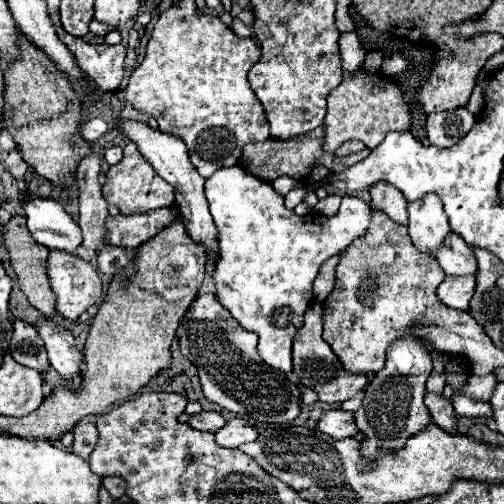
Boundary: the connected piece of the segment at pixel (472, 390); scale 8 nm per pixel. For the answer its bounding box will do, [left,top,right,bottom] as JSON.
[458,374,498,402]

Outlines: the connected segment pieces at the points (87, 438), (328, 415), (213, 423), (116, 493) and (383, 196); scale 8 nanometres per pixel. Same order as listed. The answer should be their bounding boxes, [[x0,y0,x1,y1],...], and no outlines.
[[72,424,98,460],[318,410,360,440],[188,410,226,432],[102,476,126,500],[370,182,408,224]]

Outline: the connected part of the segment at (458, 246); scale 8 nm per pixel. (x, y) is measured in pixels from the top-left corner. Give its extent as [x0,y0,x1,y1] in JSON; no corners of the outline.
[434,232,476,276]

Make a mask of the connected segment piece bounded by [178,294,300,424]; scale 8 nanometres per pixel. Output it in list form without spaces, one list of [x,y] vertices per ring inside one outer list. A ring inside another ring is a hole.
[[[214,294],[198,296],[192,302],[190,310],[184,316],[184,328],[180,328],[178,336],[180,336],[180,350],[198,368],[202,392],[210,402],[216,402],[220,408],[230,410],[244,420],[264,422],[264,424],[292,422],[300,414],[300,388],[294,382],[288,382],[284,372],[268,366],[260,358],[260,354],[256,350],[258,336],[254,332],[240,328],[240,324],[236,324],[232,320],[230,312],[220,306],[220,302],[216,300]]]

